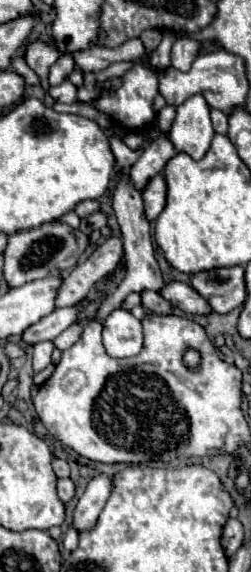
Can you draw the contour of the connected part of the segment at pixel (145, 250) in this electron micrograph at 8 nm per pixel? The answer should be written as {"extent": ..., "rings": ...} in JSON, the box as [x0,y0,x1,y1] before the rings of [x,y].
{"extent":[94,173,164,323],"rings":[[[122,173],[120,179],[118,179],[118,185],[116,185],[114,195],[112,195],[112,207],[114,207],[116,219],[118,219],[120,229],[122,229],[122,241],[124,241],[124,253],[126,253],[126,275],[124,275],[124,281],[116,287],[116,291],[110,293],[110,295],[106,295],[104,301],[100,303],[100,307],[96,309],[94,319],[98,323],[104,323],[104,319],[114,309],[118,309],[118,305],[124,301],[124,297],[128,293],[132,293],[132,291],[144,291],[144,289],[160,291],[162,289],[162,283],[164,283],[162,273],[160,273],[158,263],[156,263],[156,257],[154,257],[154,247],[152,247],[152,241],[150,241],[150,223],[144,217],[142,195],[134,187],[134,183],[130,181],[130,175],[128,173]]]}

